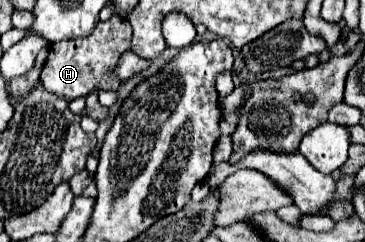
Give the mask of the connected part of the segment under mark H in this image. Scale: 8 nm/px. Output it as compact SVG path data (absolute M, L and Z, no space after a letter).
M112 16L106 22L98 22L92 36L86 40L68 40L68 42L56 42L50 46L46 64L40 74L40 82L50 92L56 92L56 96L64 96L64 100L74 100L80 96L88 96L94 88L116 92L120 86L120 80L114 72L118 66L120 56L130 50L130 38L132 38L132 26L126 18Z

